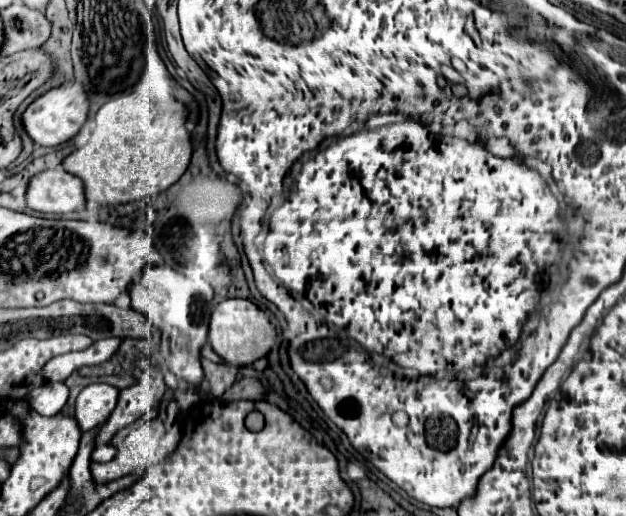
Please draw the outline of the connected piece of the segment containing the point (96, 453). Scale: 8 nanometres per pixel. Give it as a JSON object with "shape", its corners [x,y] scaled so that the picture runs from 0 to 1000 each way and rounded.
{"shape":[[[157,862],[150,874],[147,874],[147,893],[176,893],[179,886],[185,882],[185,870],[179,862]]]}

